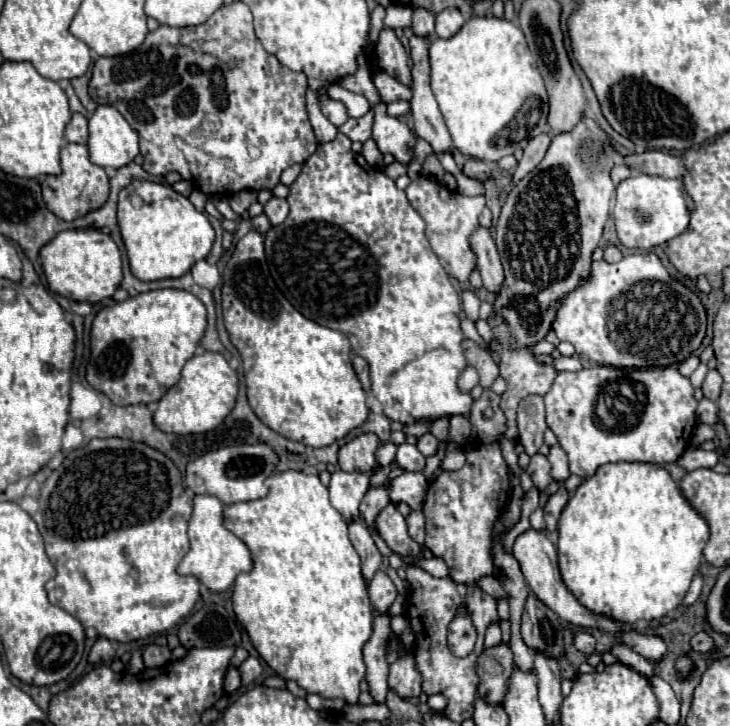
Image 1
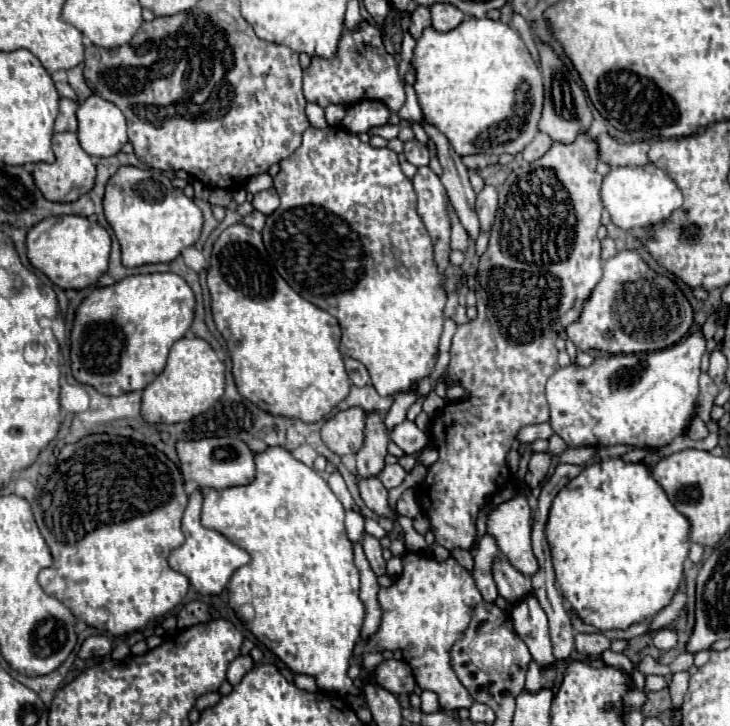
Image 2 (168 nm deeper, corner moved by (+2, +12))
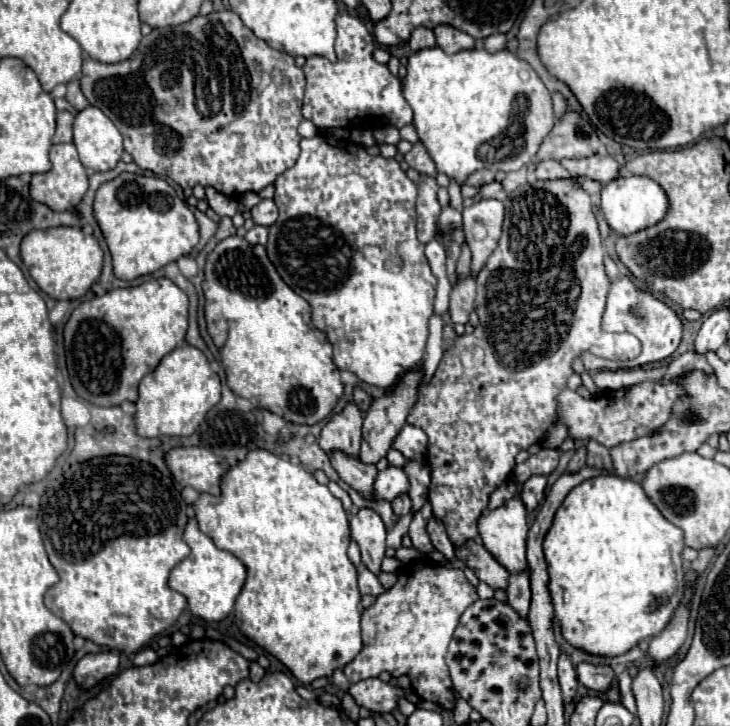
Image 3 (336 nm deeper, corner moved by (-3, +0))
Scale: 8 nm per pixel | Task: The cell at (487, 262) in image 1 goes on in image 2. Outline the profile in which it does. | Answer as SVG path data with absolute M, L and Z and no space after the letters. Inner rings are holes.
M423 122L423 128L437 146L437 158L443 166L441 182L449 194L449 200L451 200L461 224L469 232L469 236L477 238L479 224L477 224L477 214L475 214L475 192L469 182L469 172L467 172L465 164L461 162L461 156L457 156L453 152L449 142L445 140L445 136L441 136L441 132L437 132L437 128L433 128L427 122Z

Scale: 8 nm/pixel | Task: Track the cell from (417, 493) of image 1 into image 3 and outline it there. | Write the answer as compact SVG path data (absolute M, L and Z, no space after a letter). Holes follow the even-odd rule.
M388 466L384 472L378 472L378 478L374 482L374 490L380 498L392 502L394 498L398 498L402 494L408 494L410 482L408 482L408 476L404 474L404 470Z

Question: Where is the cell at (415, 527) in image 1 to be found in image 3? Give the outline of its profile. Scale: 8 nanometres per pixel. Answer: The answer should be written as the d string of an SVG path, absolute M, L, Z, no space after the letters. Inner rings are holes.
M404 494L404 496L398 496L398 498L392 502L392 508L394 508L394 514L396 514L396 516L406 516L406 514L410 514L410 510L412 510L412 502L410 502L410 498Z

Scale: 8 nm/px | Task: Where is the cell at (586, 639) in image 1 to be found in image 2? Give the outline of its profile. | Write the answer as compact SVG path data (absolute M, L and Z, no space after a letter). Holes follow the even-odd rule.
M577 634L575 636L575 650L587 658L601 656L609 648L611 648L611 642L603 634Z

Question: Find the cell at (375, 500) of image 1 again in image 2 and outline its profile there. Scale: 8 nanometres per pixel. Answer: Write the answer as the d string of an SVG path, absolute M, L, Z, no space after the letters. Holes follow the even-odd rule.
M367 412L365 416L365 442L357 452L357 476L377 476L385 466L389 444L389 430L383 422L383 414Z

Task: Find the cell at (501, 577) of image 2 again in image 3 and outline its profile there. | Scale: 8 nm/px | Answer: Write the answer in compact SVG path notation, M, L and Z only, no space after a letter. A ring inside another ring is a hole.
M468 540L464 546L456 548L456 556L462 564L472 566L482 582L486 582L494 590L506 590L506 580L510 580L510 572L500 566L482 544L478 544L476 540Z

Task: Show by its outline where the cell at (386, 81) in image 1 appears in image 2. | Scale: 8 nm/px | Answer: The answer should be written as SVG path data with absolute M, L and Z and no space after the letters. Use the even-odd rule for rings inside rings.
M363 20L355 30L343 30L337 54L331 60L319 56L311 58L309 68L303 70L303 92L307 102L315 102L321 108L327 108L329 104L349 108L361 100L379 100L390 111L398 112L406 100L397 62L391 54L387 54L381 40L381 30L367 20Z

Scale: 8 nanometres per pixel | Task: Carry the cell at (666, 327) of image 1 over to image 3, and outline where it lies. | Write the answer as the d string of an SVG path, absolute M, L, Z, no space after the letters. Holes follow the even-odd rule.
M622 276L618 280L614 280L610 284L610 292L608 292L608 302L606 302L606 312L602 318L602 330L604 332L628 332L638 336L638 340L642 342L642 354L634 360L606 360L600 356L592 356L588 352L582 352L580 360L584 362L586 370L596 372L596 370L618 370L618 368L638 368L650 362L660 362L668 356L672 356L682 340L682 320L676 316L676 312L666 306L664 302L660 302L656 296L652 296L650 292L640 292L640 288L632 282L632 278Z

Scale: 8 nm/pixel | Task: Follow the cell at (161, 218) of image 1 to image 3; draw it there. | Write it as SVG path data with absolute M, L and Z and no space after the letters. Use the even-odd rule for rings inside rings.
M122 172L118 178L102 184L94 200L94 218L98 220L112 254L114 274L120 280L154 274L180 256L188 256L198 240L200 228L174 188L158 176L138 176Z

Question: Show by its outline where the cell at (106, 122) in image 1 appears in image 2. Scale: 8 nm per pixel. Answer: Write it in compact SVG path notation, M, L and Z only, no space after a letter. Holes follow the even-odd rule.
M91 94L83 104L79 104L77 122L79 144L89 156L113 156L127 142L123 112L115 104L101 100L97 94Z

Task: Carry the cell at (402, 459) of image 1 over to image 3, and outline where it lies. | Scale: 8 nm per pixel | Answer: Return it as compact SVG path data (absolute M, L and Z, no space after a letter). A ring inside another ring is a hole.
M406 424L400 434L396 436L394 444L392 444L398 452L402 452L408 460L424 460L426 458L426 448L428 448L428 440L426 434L416 428Z

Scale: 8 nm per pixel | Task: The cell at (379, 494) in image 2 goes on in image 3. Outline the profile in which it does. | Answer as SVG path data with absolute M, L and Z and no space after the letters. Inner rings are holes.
M340 452L332 454L330 462L332 462L334 470L340 474L340 478L348 486L352 486L356 492L360 492L364 498L372 500L376 496L376 492L374 492L374 476L378 476L376 466L362 464L358 458L350 458Z

